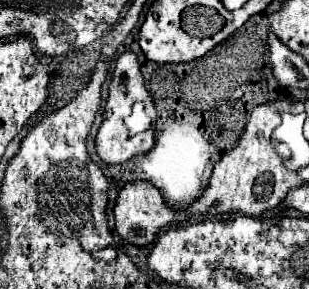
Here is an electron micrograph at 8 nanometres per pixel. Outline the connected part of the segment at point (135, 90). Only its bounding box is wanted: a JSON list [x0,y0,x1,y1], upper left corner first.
[94,53,154,163]

